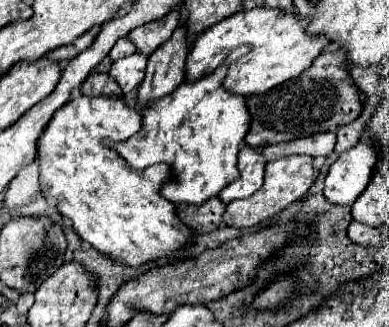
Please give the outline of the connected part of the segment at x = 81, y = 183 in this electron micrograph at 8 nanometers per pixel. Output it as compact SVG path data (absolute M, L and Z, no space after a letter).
M80 92L58 112L44 128L38 138L36 162L40 166L40 188L46 200L56 200L58 212L72 220L74 232L80 240L90 242L96 250L126 262L128 266L140 266L148 260L160 260L174 256L180 248L188 246L192 240L190 230L182 226L174 212L174 204L160 194L160 186L170 176L170 166L156 164L146 170L134 170L116 152L114 144L128 140L142 126L142 116L136 108L128 106L124 98L118 96L82 96Z

